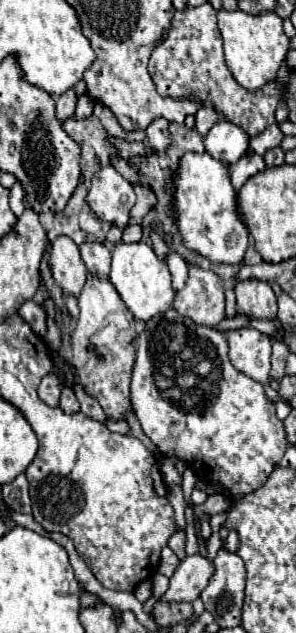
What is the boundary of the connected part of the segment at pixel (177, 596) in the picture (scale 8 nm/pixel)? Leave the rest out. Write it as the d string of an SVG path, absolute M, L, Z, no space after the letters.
M191 555L181 561L173 577L169 579L169 589L159 597L165 603L179 603L179 601L193 601L205 589L213 575L213 563L207 557Z

